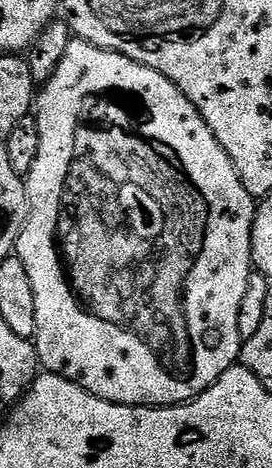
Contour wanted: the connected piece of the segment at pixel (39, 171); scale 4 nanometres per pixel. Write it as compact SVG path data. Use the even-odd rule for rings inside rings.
M71 40L68 51L64 51L64 59L56 67L52 79L48 79L36 93L36 116L40 127L40 151L36 155L36 163L32 163L30 176L25 178L26 200L28 202L28 216L18 236L18 248L16 255L20 263L24 263L24 271L28 271L28 279L32 279L32 295L36 295L36 327L33 343L34 350L38 353L38 364L45 372L55 373L57 377L68 379L76 383L84 391L88 391L93 397L99 397L105 401L111 401L117 405L149 405L151 407L165 407L168 405L184 405L188 401L200 396L205 389L210 389L239 360L242 352L244 338L238 330L240 319L240 299L244 299L244 291L248 291L248 279L252 272L250 252L252 251L252 223L254 222L254 210L256 199L246 190L232 159L220 147L216 135L204 123L200 111L170 80L160 71L152 71L152 67L144 67L132 59L128 59L119 53L113 53L107 49L96 47L87 41Z

